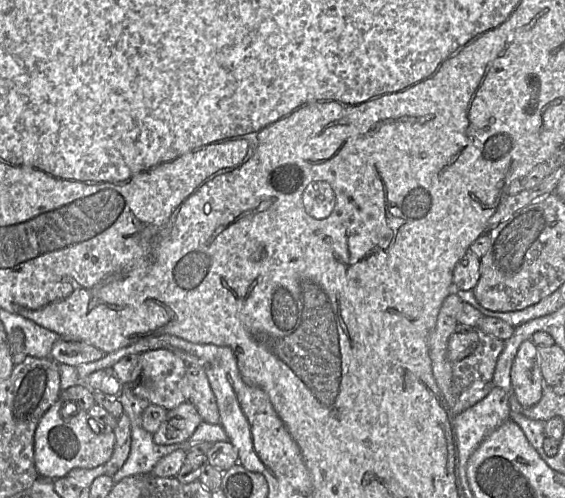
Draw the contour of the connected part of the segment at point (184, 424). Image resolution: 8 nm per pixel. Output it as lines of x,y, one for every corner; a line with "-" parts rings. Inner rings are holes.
190,402
168,410
165,420
153,434
158,445
170,445
187,441
203,420

